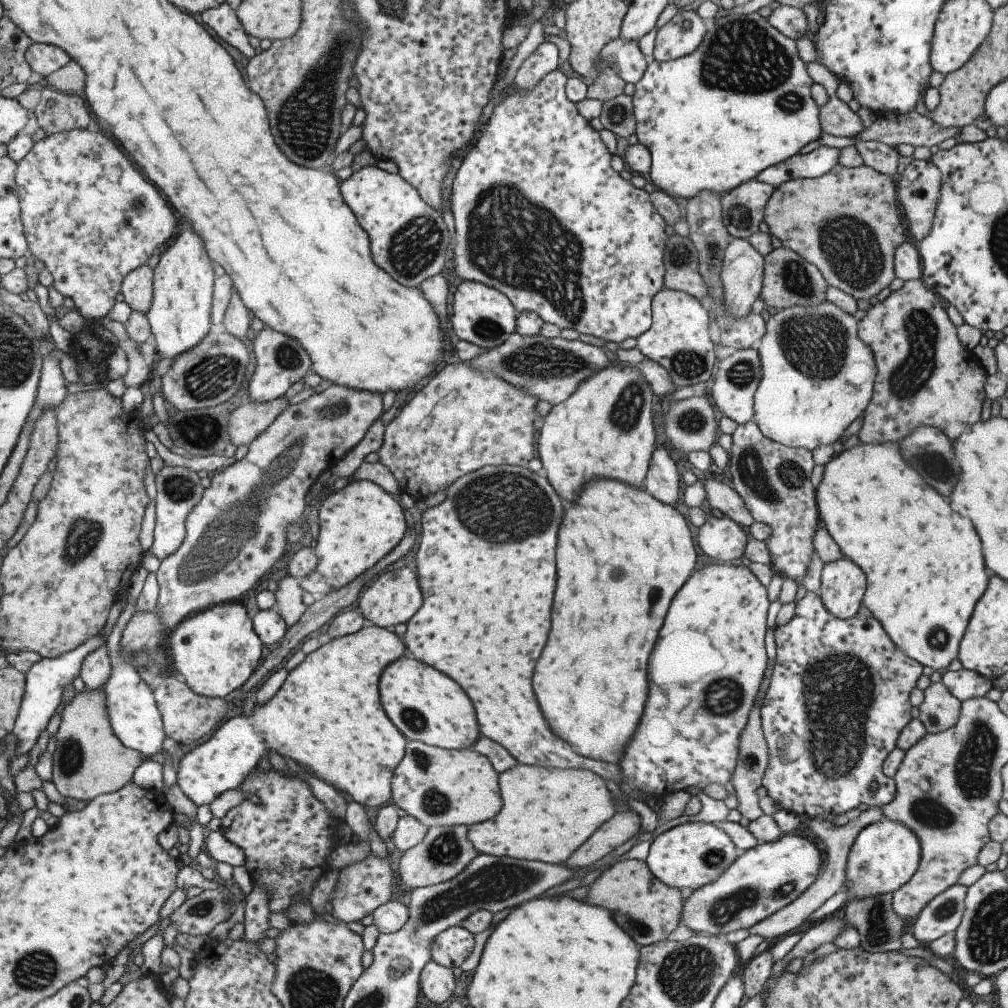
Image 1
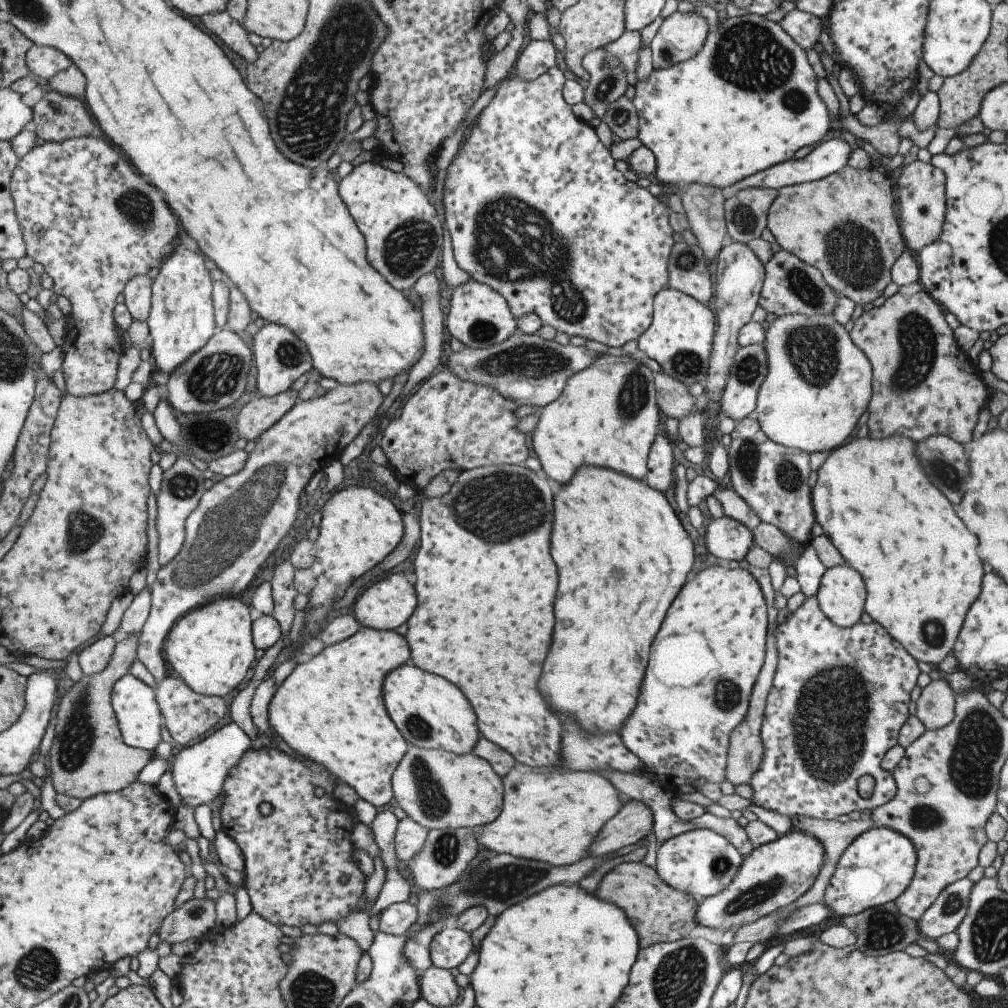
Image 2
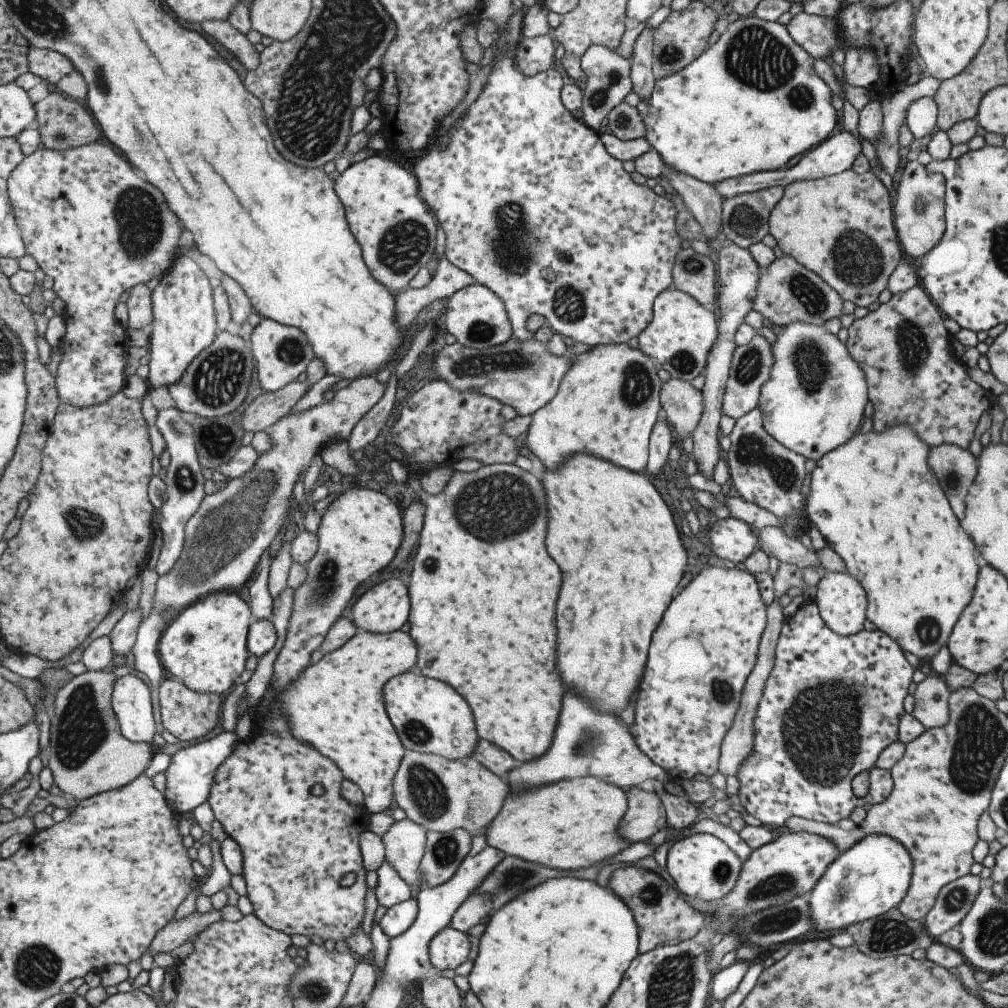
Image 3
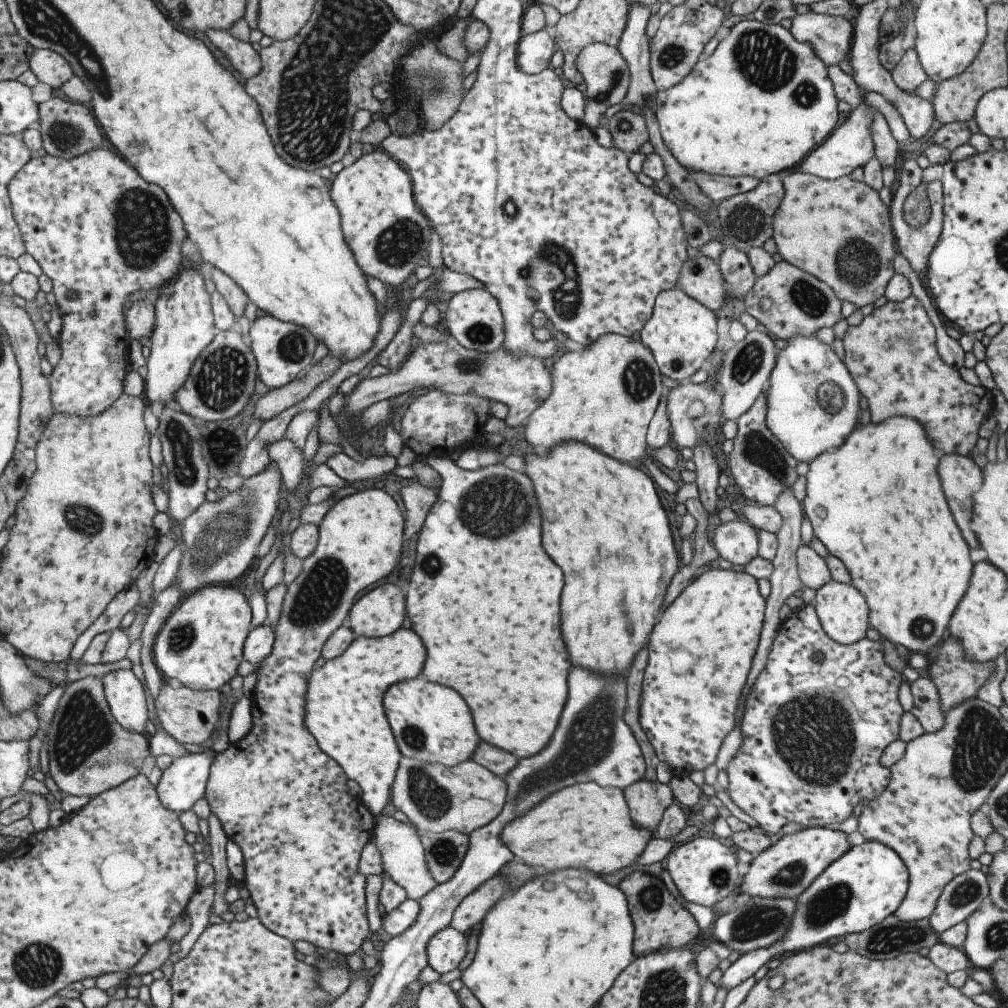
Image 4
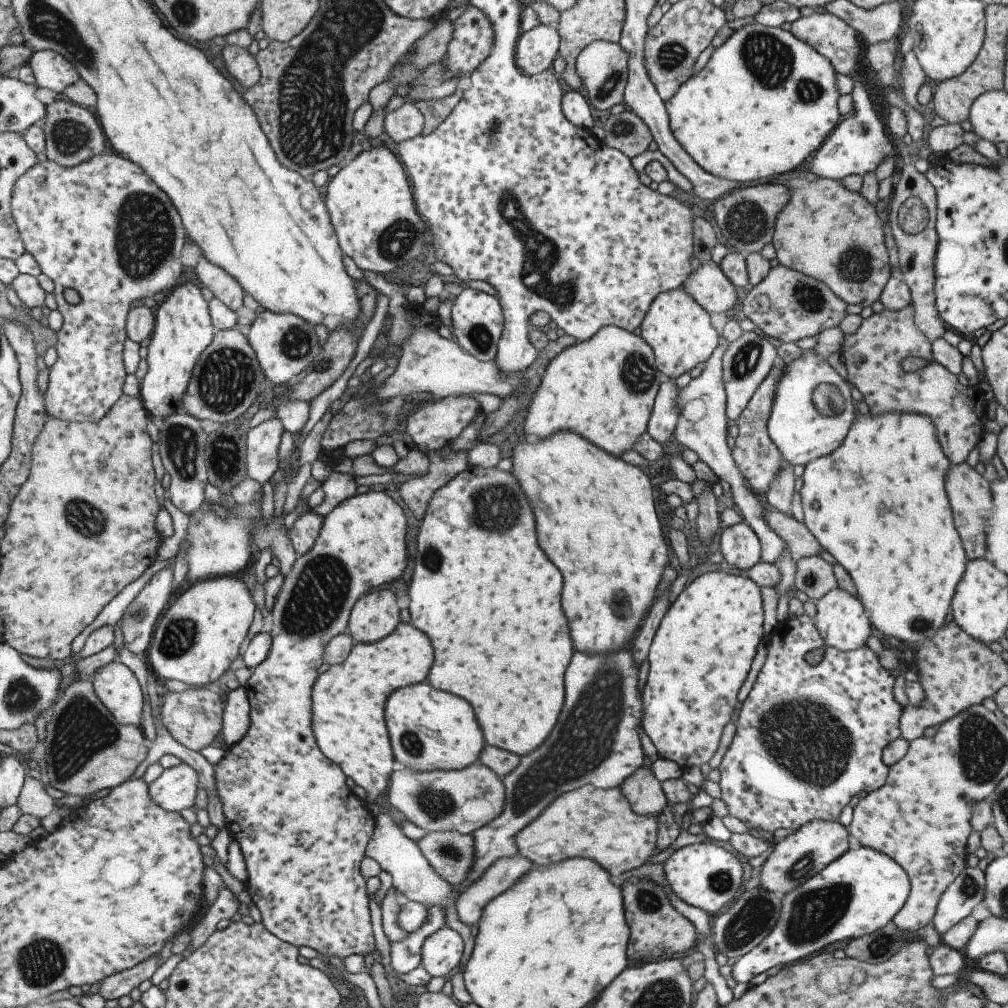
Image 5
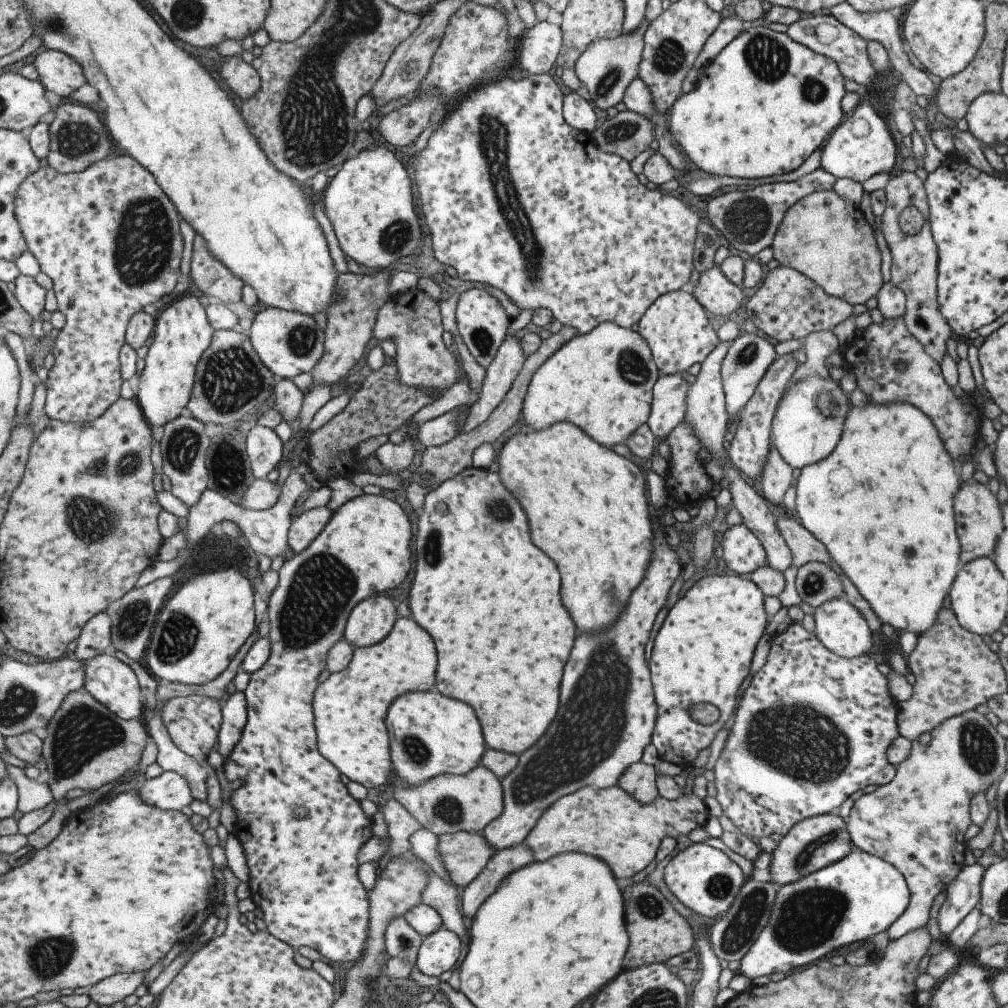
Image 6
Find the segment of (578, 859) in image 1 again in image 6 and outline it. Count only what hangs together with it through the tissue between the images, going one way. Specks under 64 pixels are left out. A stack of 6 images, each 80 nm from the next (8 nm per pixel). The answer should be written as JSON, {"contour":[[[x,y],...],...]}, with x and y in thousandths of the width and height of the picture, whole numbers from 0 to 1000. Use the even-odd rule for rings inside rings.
{"contour":[[[634,754],[625,758],[614,769],[611,778],[636,798],[642,798],[653,790],[650,773],[648,759],[640,758]]]}

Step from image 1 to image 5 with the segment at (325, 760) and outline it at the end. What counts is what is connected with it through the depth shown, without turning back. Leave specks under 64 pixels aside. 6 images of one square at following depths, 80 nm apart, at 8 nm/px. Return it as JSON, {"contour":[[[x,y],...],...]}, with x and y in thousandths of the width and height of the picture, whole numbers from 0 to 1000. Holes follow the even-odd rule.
{"contour":[[[396,617],[390,627],[374,637],[352,638],[338,659],[326,661],[320,669],[314,670],[311,678],[308,688],[309,722],[314,742],[322,752],[331,756],[344,772],[348,772],[351,778],[360,782],[363,786],[361,796],[372,797],[372,790],[381,794],[387,768],[393,761],[381,717],[382,695],[395,683],[423,677],[430,652],[431,647],[424,631],[407,617]],[[180,757],[175,761],[162,763],[160,768],[146,778],[147,791],[165,805],[178,806],[190,802],[195,790],[195,768]]]}

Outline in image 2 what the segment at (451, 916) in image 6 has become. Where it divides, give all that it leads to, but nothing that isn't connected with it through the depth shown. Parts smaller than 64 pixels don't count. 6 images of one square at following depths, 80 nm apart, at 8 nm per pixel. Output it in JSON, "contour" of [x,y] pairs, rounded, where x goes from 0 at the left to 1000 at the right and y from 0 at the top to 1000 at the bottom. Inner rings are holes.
{"contour":[[[402,811],[395,813],[390,826],[391,848],[404,861],[406,854],[420,841],[424,822],[416,819],[411,813]]]}

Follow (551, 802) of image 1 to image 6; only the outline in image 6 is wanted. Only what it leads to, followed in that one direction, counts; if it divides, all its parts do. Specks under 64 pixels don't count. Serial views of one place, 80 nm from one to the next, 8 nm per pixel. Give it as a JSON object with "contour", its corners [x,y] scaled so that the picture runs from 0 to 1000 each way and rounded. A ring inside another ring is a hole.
{"contour":[[[612,778],[599,783],[579,780],[550,794],[550,797],[538,806],[519,835],[526,841],[531,854],[543,853],[557,845],[575,845],[596,852],[608,865],[610,872],[624,872],[628,867],[636,865],[649,852],[656,832],[664,830],[671,833],[672,829],[682,828],[690,819],[695,820],[701,811],[699,797],[687,786],[676,787],[668,794],[652,790],[642,798],[636,798],[616,784]]]}

